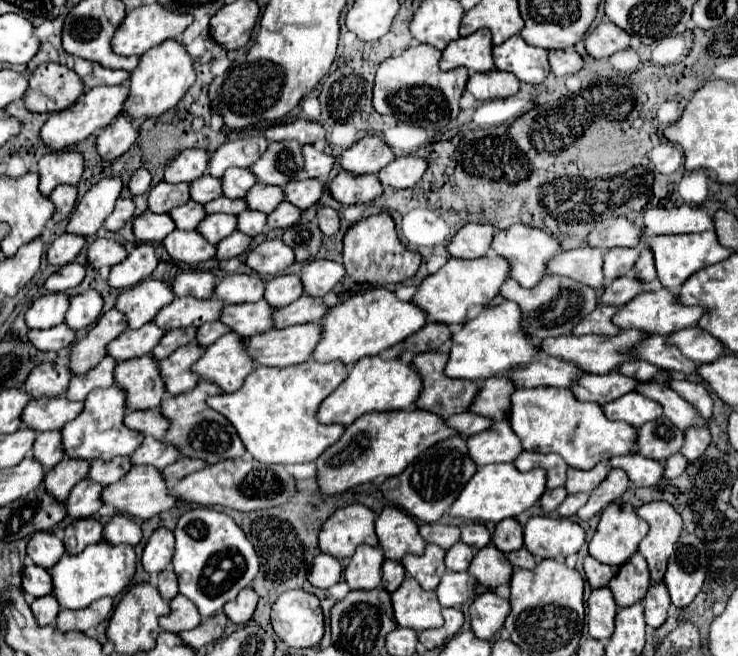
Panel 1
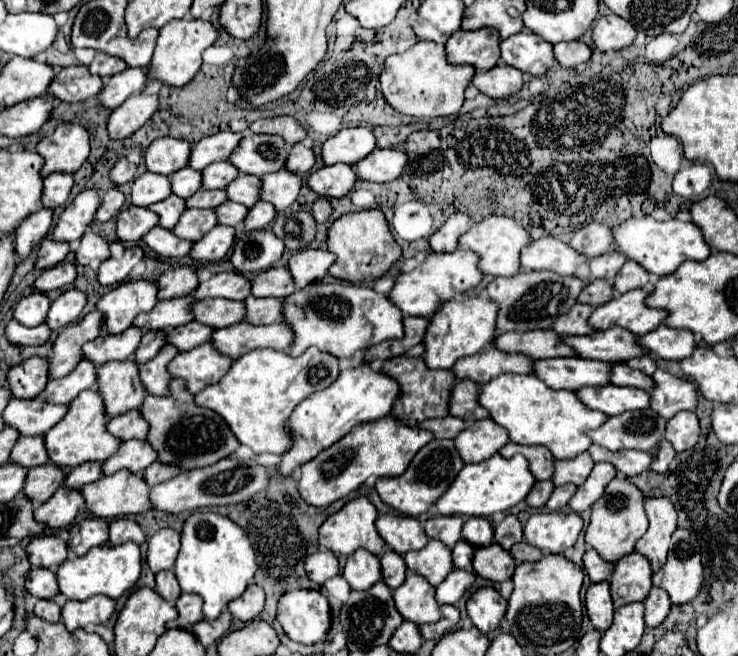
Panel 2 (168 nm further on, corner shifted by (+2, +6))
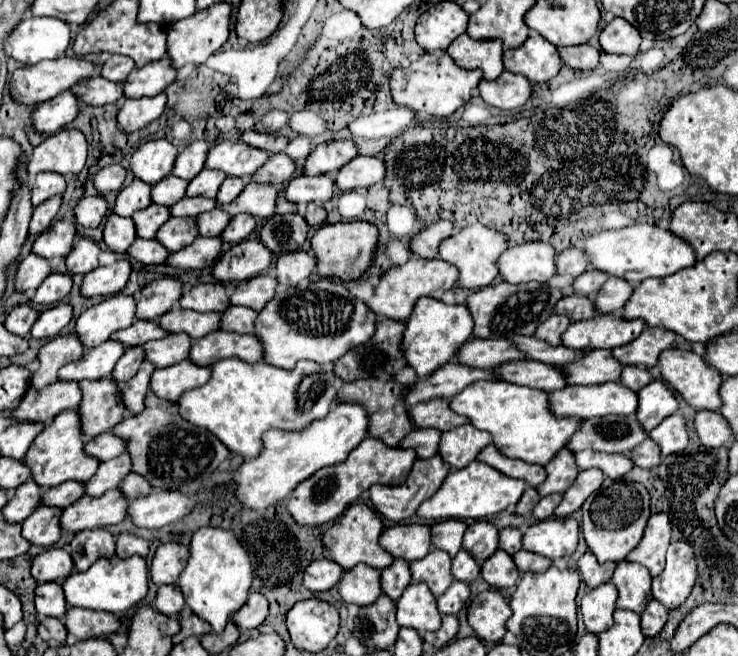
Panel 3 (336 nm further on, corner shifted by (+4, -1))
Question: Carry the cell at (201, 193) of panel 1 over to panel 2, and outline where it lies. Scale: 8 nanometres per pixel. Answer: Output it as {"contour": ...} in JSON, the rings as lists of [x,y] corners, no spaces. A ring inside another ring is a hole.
{"contour":[[[190,167],[178,169],[178,173],[170,175],[172,193],[182,197],[182,199],[188,199],[188,197],[192,197],[200,189],[200,179],[202,179],[200,171],[194,171]]]}

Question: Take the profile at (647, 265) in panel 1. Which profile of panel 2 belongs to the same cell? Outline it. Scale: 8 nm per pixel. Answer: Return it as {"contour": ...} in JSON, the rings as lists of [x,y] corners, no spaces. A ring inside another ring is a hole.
{"contour":[[[626,261],[614,279],[614,291],[626,293],[630,289],[642,289],[648,283],[648,273],[634,261]]]}

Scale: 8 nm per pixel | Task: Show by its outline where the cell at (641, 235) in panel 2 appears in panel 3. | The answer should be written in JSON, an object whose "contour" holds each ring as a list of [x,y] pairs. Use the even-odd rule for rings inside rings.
{"contour":[[[638,222],[628,228],[594,234],[584,242],[584,250],[594,268],[624,278],[630,284],[640,284],[646,278],[664,278],[696,262],[694,248],[688,246],[686,240],[650,222]]]}

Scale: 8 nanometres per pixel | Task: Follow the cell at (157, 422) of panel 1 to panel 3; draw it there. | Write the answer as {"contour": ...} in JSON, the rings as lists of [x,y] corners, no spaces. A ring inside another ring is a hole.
{"contour":[[[106,432],[106,434],[100,434],[100,436],[94,436],[90,440],[86,440],[86,452],[98,460],[110,460],[114,456],[120,456],[124,454],[128,448],[126,440],[112,434],[112,432]]]}

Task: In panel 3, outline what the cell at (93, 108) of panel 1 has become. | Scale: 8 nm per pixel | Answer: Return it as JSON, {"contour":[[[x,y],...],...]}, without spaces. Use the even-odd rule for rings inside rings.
{"contour":[[[164,56],[158,62],[152,62],[144,68],[134,68],[126,82],[122,84],[124,88],[124,98],[140,98],[140,96],[156,96],[164,92],[168,84],[174,82],[176,72],[168,68],[168,58]]]}

